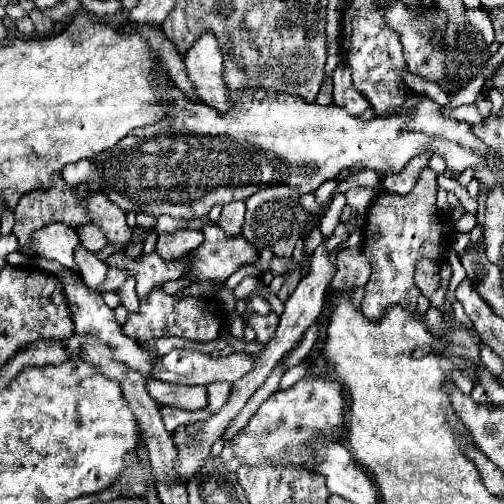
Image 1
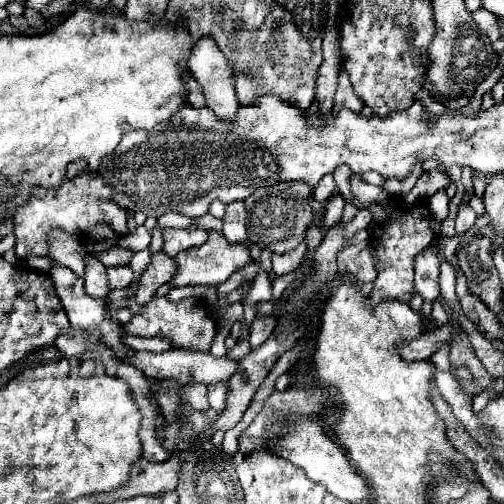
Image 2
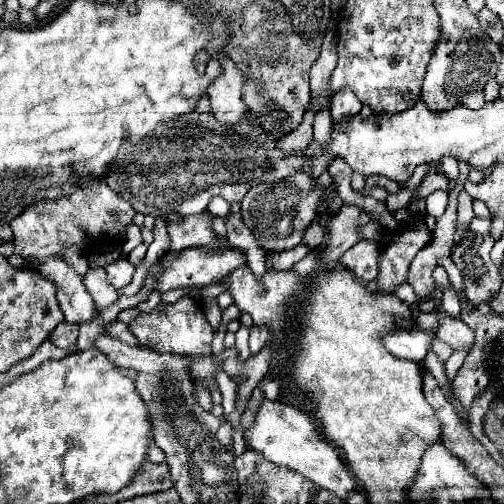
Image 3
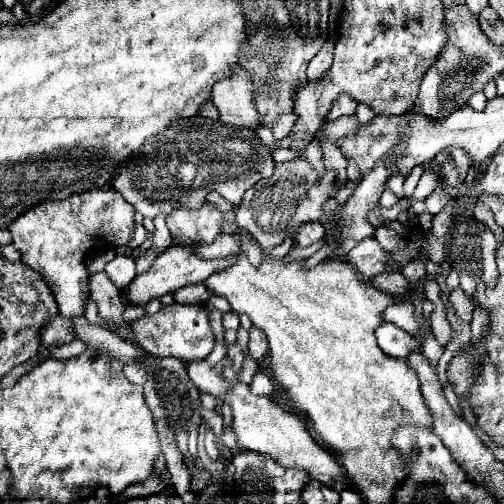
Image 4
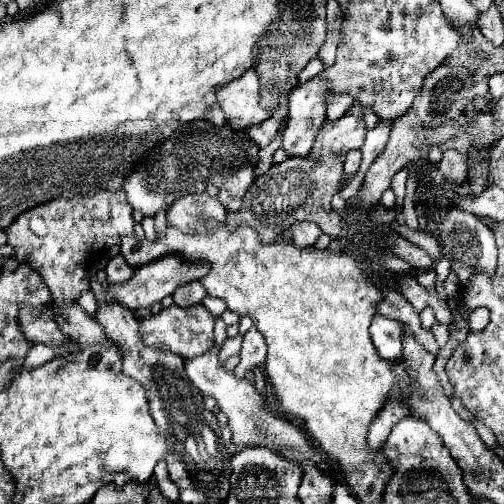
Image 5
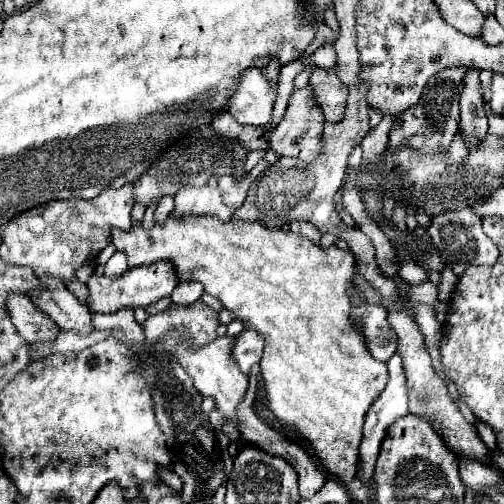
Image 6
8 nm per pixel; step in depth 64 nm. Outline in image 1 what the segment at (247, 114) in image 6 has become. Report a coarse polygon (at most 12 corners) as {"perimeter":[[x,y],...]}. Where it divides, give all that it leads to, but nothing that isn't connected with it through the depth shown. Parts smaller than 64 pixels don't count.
{"perimeter":[[212,34],[184,54],[196,94],[226,114],[232,108],[224,82],[224,56]]}

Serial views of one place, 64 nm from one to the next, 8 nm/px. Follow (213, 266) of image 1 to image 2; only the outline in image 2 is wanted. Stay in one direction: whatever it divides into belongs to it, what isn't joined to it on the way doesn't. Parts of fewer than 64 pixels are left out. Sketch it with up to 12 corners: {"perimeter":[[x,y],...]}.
{"perimeter":[[210,238],[172,258],[170,288],[216,286],[252,262],[246,244]]}

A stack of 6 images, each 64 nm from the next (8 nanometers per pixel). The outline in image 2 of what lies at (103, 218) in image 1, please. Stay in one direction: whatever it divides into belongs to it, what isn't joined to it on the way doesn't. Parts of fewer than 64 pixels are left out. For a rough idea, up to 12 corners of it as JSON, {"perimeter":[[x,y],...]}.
{"perimeter":[[104,202],[108,226],[126,234],[126,212],[114,202]]}

